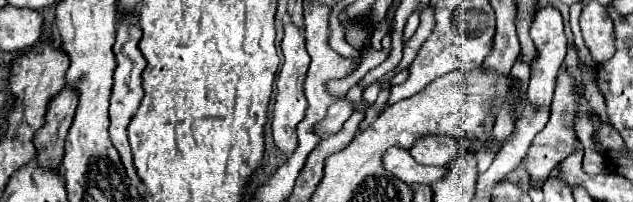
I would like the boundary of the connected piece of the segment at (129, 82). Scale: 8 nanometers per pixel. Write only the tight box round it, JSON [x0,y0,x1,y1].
[110,16,146,186]

